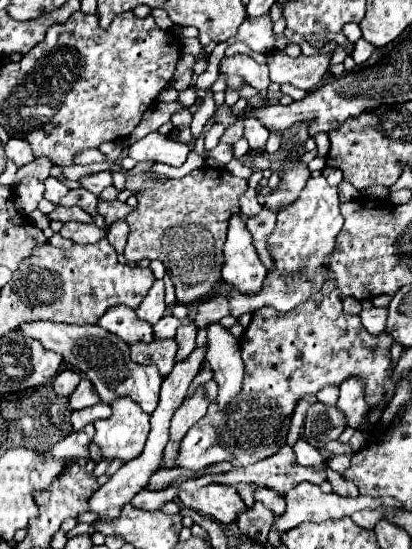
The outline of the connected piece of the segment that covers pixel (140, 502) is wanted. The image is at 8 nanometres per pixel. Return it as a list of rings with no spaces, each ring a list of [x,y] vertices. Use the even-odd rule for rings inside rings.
[[[171,485],[163,491],[149,491],[149,489],[143,489],[139,491],[133,499],[131,499],[131,505],[137,507],[137,509],[159,509],[163,503],[175,499],[177,495],[177,487]]]

